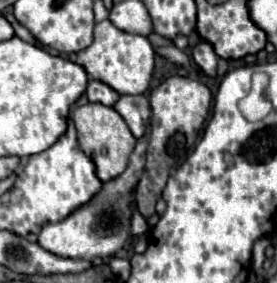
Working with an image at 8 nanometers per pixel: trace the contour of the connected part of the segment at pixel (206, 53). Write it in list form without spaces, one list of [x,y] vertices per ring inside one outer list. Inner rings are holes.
[[[200,41],[200,43],[192,49],[192,59],[194,59],[194,63],[200,67],[200,71],[202,71],[204,75],[216,77],[216,61],[218,61],[218,57],[216,57],[216,53],[214,53],[214,49],[212,49],[210,43]]]

